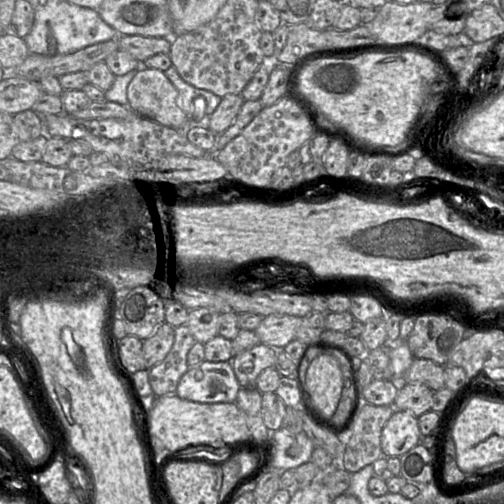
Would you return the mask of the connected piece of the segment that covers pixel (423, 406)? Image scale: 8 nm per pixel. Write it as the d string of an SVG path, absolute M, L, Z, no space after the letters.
M399 383L395 410L410 411L416 417L431 410L434 392L423 384Z

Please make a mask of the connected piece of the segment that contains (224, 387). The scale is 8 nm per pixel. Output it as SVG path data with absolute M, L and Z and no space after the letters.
M204 360L181 377L176 395L199 403L233 403L240 388L231 361Z

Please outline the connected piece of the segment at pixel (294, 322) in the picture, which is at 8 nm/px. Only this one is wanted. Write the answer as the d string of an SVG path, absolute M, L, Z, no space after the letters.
M269 315L263 317L254 330L259 342L276 350L284 347L295 339L296 330L302 318L291 315Z

